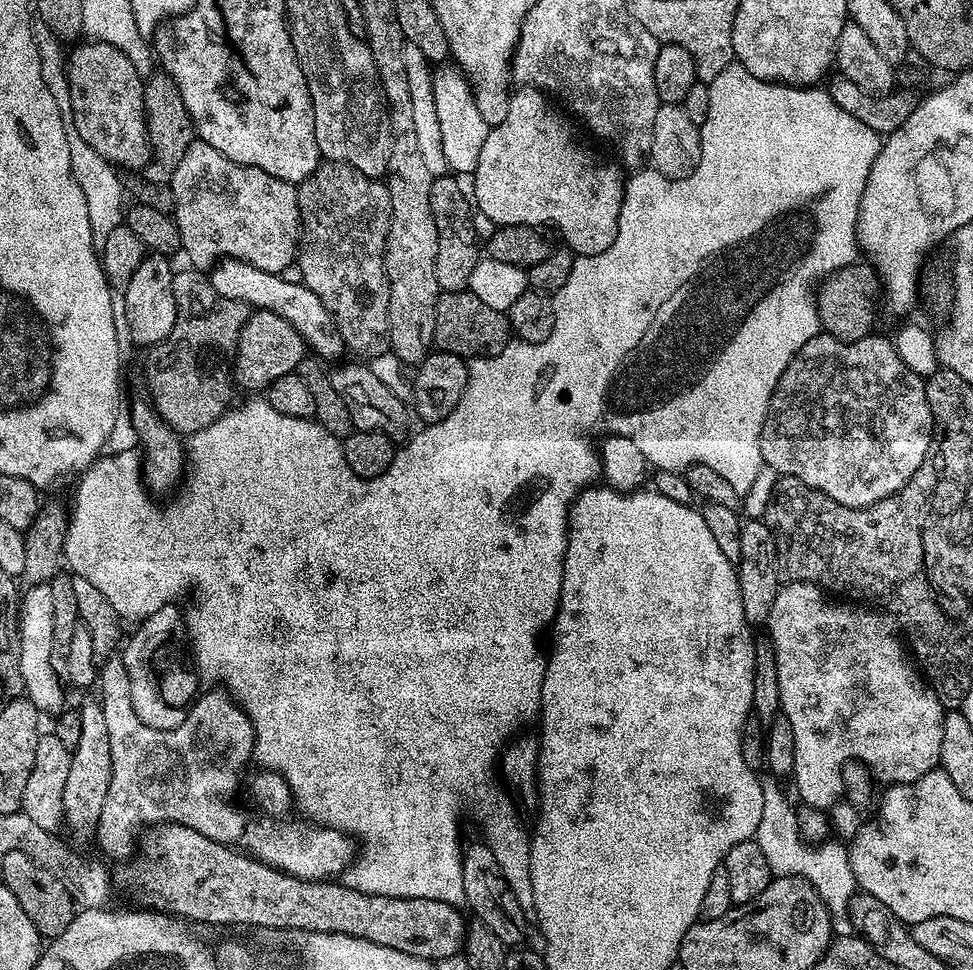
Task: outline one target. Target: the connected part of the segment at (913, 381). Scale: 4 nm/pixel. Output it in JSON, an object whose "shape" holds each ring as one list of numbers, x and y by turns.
{"shape":[[827,334,810,338,810,342,806,342,806,346,802,346,802,350,798,350,798,354,790,362,790,366,786,366,772,395,760,435,760,449,765,465,772,467,780,476,798,478,802,482,806,482,806,486,834,498,834,502,851,508,865,508,882,498,894,496,897,492,902,491,906,482,910,482,912,475,924,465,934,447,934,425,930,414,930,402,926,402,924,380,915,376,904,365,895,343,889,337,887,340,884,336,876,335,869,334,858,342,842,342]]}

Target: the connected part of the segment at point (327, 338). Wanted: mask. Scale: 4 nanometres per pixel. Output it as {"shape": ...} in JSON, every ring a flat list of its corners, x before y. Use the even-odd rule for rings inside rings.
{"shape":[[217,260,210,272,214,290,218,290,222,298,240,300,248,305,249,309,270,310,278,314,278,318,286,318,286,322,290,322,290,326,294,326,294,330,302,334,305,345,311,351,313,348,312,352,321,361,328,362,335,356,345,355,344,340,326,306,322,306,318,294,314,294,314,290,310,290,303,282,287,280,288,278,284,274,258,270,258,266,250,266,241,260]]}

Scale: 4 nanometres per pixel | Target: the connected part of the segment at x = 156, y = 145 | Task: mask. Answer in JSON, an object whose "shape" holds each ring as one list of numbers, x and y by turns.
{"shape":[[156,70,144,80,144,117,148,120,148,141,152,147,152,159,142,170,142,176,150,184,171,185,174,170,178,170,178,162,190,150,194,139,192,119,186,110,186,102,182,102,182,94,167,71]]}

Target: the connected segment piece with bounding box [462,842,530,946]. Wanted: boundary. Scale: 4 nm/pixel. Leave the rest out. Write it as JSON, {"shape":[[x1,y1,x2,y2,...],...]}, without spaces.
{"shape":[[479,843,472,844,469,848,467,845,462,852,463,903,469,904,476,911,475,919,481,924,490,926,490,930,494,930,494,934,502,938,505,946,523,945,527,941,524,939,528,936,529,913,518,904,518,899,503,877,502,866,498,864,498,858,494,858,488,843]]}

